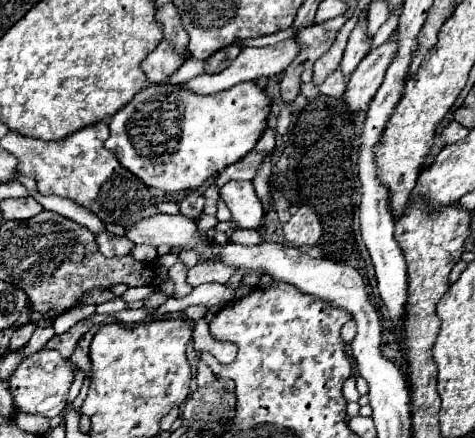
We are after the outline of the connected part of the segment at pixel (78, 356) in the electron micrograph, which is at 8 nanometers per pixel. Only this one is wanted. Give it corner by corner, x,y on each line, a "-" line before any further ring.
93,326
93,330
89,330
81,342
77,344
77,350
73,352
71,356
71,362
77,364
77,368
81,368
85,372
85,378
91,378
91,360
89,360
89,346
91,346
91,340
95,336
95,332
99,330
99,326

